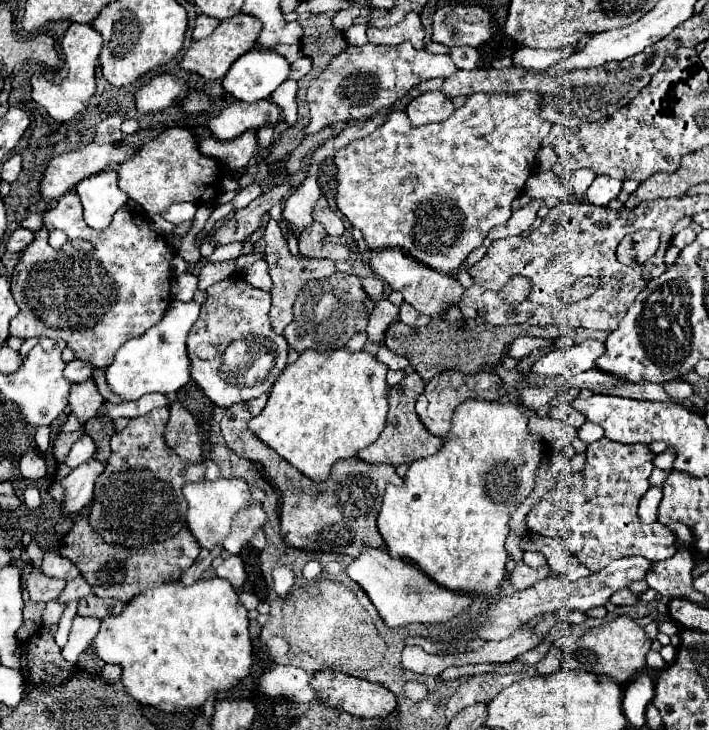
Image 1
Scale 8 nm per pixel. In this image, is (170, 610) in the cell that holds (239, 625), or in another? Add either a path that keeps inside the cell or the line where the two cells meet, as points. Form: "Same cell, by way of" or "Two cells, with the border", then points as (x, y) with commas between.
Same cell, by way of (204, 612)

